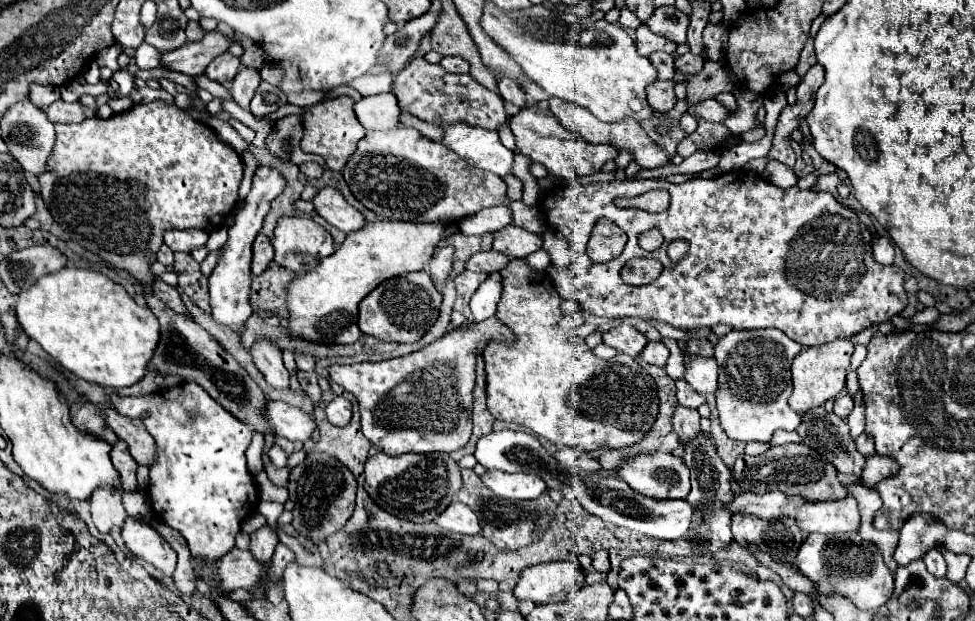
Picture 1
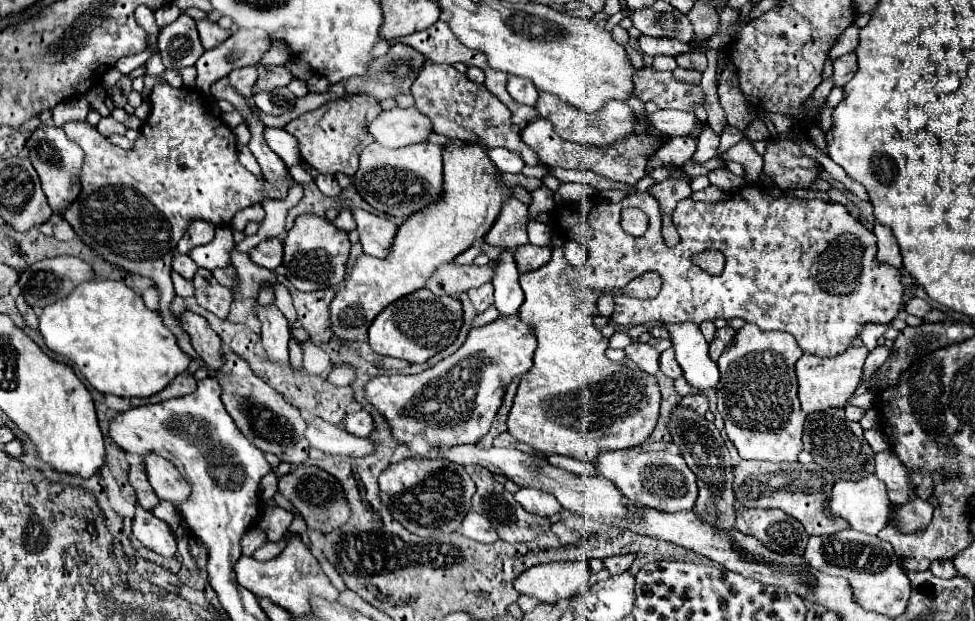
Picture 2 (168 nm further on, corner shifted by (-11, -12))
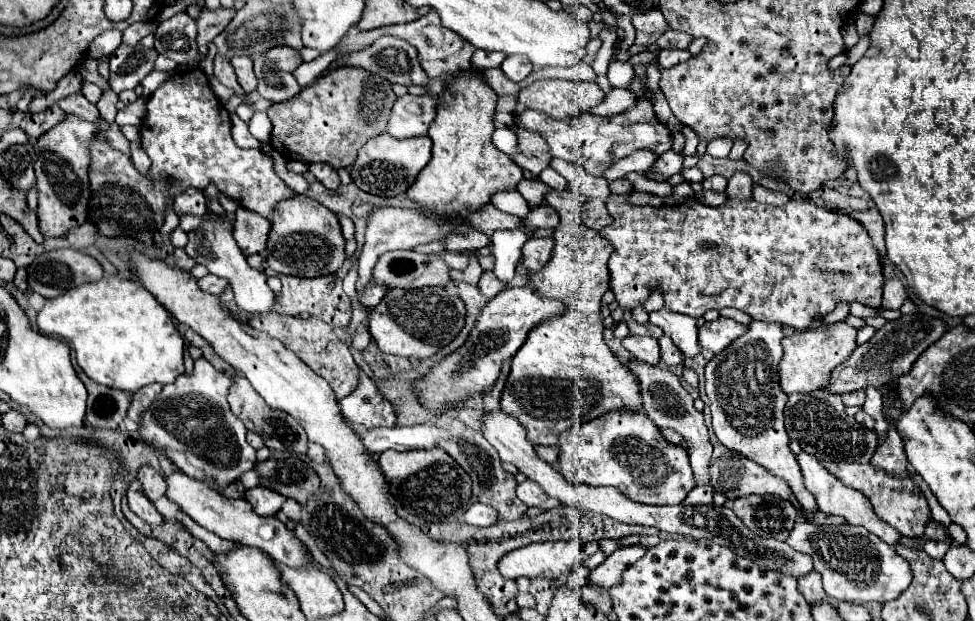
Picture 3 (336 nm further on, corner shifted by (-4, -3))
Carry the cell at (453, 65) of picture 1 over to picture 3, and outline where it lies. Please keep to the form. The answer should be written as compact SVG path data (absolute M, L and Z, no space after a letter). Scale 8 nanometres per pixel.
M475 50L471 64L479 66L479 70L487 70L487 68L497 68L501 66L501 62L507 58L507 54L499 54L499 52L483 52L483 50Z

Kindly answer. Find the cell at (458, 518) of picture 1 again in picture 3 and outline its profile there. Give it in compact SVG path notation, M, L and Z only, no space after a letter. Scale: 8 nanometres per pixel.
M473 502L469 506L469 510L465 512L465 522L473 524L473 526L491 526L499 520L497 510L493 510L491 506L485 506L481 502Z

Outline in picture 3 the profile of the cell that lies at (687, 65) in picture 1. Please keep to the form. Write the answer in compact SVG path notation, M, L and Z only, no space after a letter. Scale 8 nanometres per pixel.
M665 30L659 38L657 38L657 46L659 48L681 48L687 50L687 44L693 40L693 36L689 36L687 32L677 32L677 30Z

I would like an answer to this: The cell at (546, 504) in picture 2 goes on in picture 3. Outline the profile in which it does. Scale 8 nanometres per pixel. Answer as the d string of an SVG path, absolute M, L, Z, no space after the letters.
M525 480L517 486L517 496L525 506L535 506L535 508L541 508L541 510L549 510L549 508L555 508L555 506L561 504L557 498L547 496L543 492L543 488L537 482L531 482L531 480Z

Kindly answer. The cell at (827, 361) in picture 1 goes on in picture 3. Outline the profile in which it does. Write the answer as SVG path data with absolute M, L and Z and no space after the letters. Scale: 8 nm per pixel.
M835 322L835 326L815 326L815 330L795 332L783 338L783 358L779 362L779 384L785 394L821 390L829 382L829 374L857 348L857 330L847 322Z

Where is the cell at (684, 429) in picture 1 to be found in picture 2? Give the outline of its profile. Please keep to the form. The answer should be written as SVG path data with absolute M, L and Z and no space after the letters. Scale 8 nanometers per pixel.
M686 395L682 401L680 401L684 407L690 407L692 411L698 411L700 415L706 415L706 411L708 411L708 401L706 401L706 397L704 395Z

